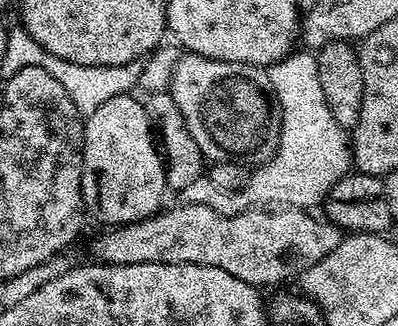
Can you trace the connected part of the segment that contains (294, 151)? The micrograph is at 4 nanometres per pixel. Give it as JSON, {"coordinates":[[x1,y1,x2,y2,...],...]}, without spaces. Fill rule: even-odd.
{"coordinates":[[296,51,283,57,278,63,266,69,272,90,276,92,276,101,280,105,280,142,276,152,263,162,260,170,249,176,248,184,242,190,242,197,248,203,268,203,276,207,311,210,311,205,319,206,328,192,353,168,352,146,347,132,341,130,339,123,330,115,330,107,326,107,326,95,322,95,322,83,318,83,318,67,316,58,311,52]]}

